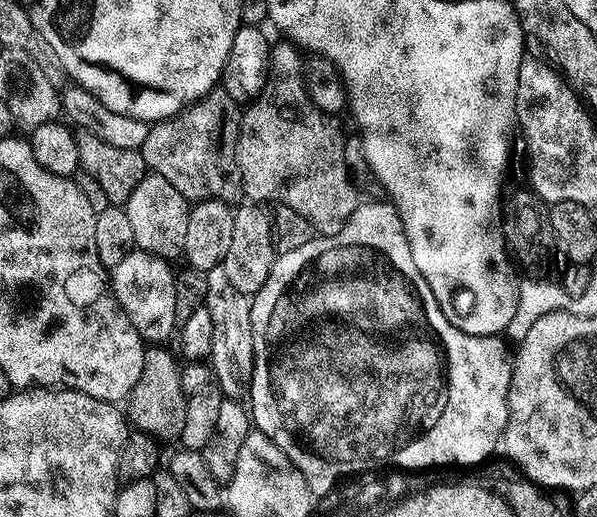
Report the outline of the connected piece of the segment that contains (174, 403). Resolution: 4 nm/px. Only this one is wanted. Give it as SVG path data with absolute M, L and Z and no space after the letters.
M152 345L145 350L142 377L138 377L138 385L134 385L134 389L128 394L126 415L135 430L145 431L161 441L176 441L186 425L188 396L182 387L181 364L176 364L177 356L172 356L166 348L164 345Z

